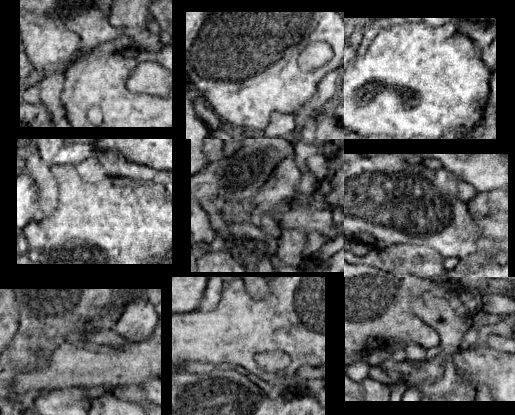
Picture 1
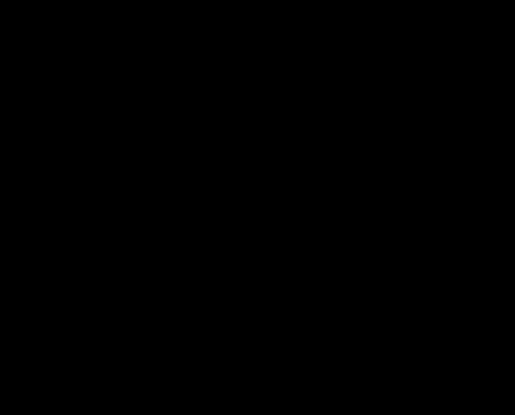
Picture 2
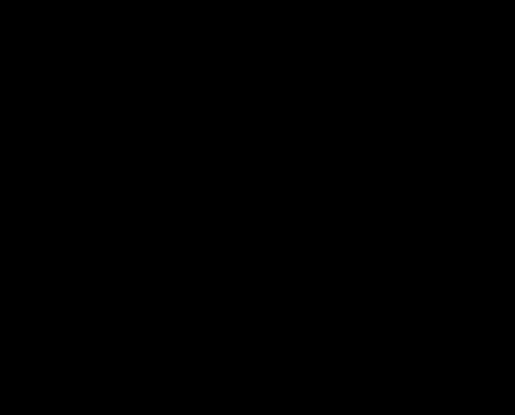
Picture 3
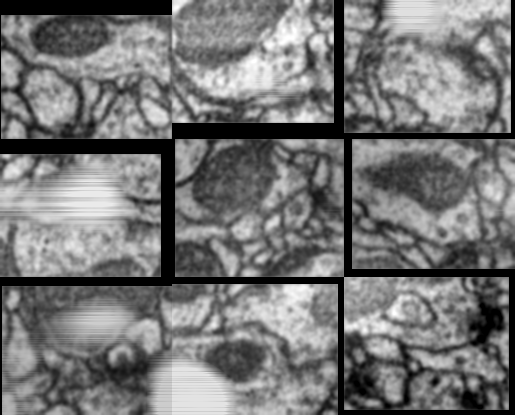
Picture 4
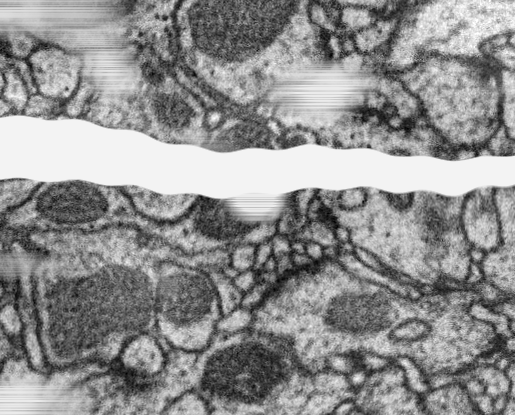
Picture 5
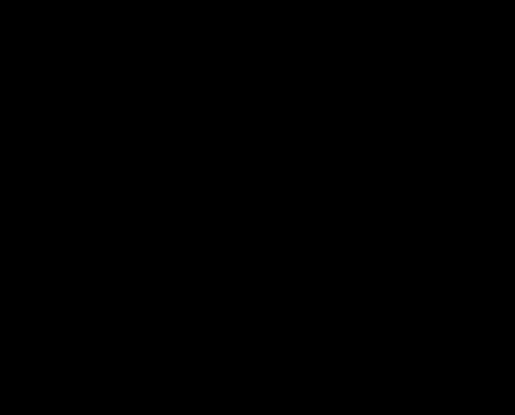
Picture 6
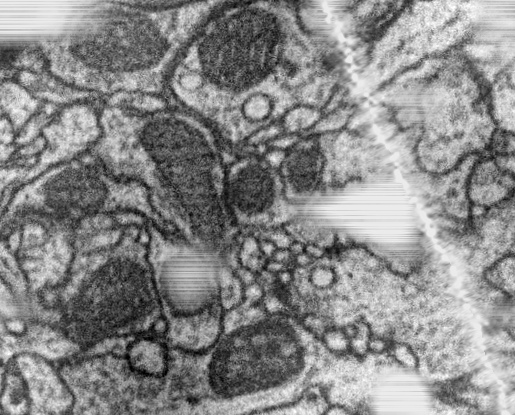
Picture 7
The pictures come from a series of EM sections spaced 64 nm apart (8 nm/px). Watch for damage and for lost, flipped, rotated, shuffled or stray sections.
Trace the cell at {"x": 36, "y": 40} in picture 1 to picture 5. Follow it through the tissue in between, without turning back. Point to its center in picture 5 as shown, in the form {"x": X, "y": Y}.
{"x": 58, "y": 73}

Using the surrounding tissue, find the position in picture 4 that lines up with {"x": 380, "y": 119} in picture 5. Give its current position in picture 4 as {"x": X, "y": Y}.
{"x": 375, "y": 126}

